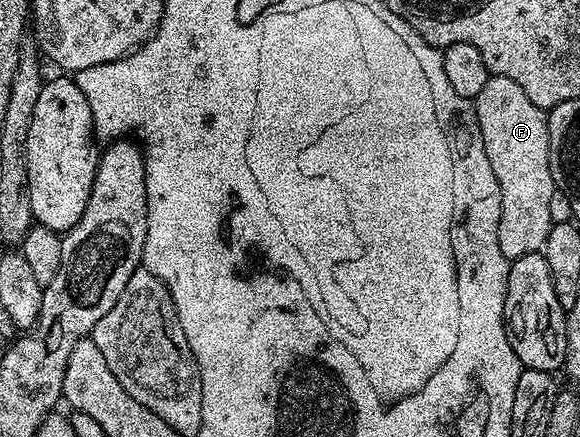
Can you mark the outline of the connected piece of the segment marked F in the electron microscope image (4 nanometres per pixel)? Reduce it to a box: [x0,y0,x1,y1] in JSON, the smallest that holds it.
[475,75,555,262]

